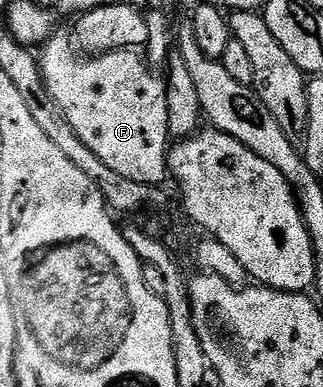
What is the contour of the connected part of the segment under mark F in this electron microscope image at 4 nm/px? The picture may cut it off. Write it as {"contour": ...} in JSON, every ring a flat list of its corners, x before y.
{"contour":[[51,32,41,46,38,65,52,99,68,123,72,123,72,131,116,175,161,186,161,181,168,177,168,150,172,145,165,80,134,54,137,52,116,49,112,53,83,55,67,34,66,38,58,32]]}

